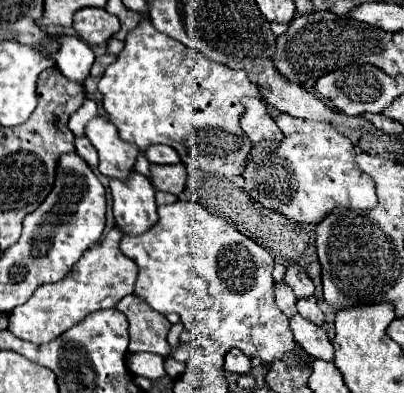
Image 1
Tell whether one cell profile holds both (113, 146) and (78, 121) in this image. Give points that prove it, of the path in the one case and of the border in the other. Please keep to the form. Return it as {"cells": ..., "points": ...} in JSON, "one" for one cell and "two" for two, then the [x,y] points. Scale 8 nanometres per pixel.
{"cells":"two","points":[[85,136],[86,125],[98,114]]}

